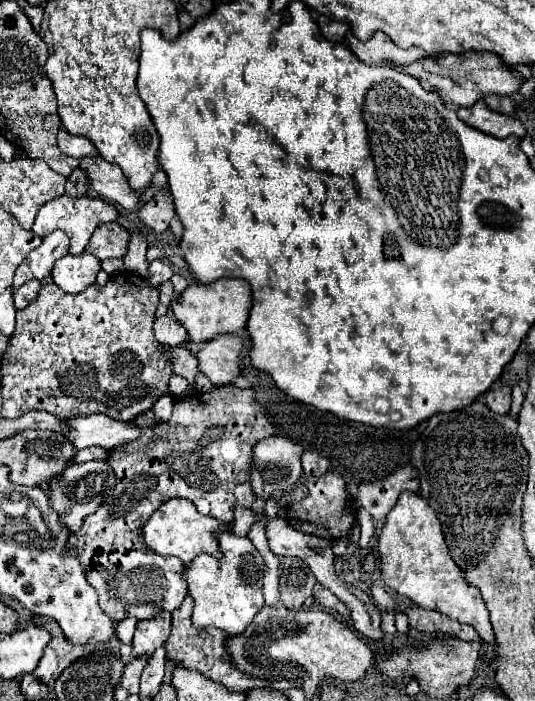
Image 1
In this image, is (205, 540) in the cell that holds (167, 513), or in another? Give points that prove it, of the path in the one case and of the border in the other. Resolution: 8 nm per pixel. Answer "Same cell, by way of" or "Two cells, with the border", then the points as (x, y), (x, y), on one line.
Same cell, by way of (186, 531)

